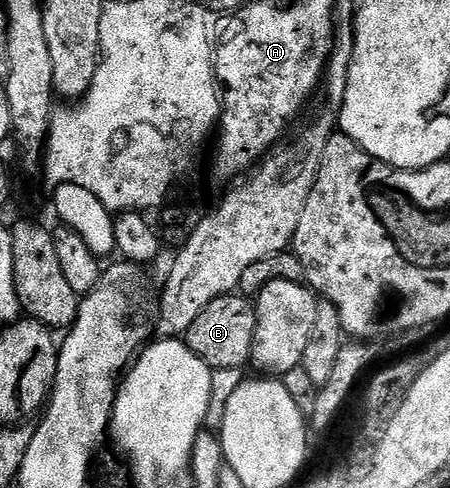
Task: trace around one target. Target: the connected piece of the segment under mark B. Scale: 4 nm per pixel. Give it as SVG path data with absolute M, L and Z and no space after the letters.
M237 292L224 294L211 300L211 304L207 304L207 308L195 316L195 324L191 324L191 328L183 335L183 341L191 348L191 352L195 352L195 356L199 356L199 360L209 365L210 370L241 370L244 362L246 365L251 359L256 323L257 311L248 297Z

